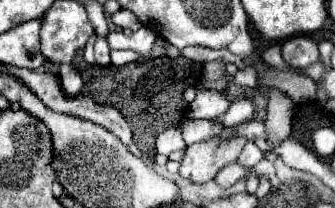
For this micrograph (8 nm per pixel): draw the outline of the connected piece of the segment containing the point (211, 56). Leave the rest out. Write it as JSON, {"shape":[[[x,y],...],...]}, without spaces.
{"shape":[[[186,47],[180,53],[182,53],[184,59],[188,59],[192,63],[208,63],[208,61],[214,61],[214,59],[224,59],[228,63],[234,63],[240,69],[246,65],[242,59],[236,59],[236,55],[232,55],[228,51],[214,51],[214,49],[208,49],[208,47]]]}

